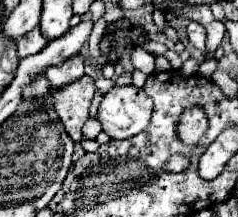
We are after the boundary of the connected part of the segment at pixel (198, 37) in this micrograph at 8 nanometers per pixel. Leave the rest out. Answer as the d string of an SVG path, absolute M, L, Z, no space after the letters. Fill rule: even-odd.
M190 22L190 24L188 24L188 40L203 54L206 53L206 28L204 28L204 26L200 26L200 24L196 24L196 22Z

